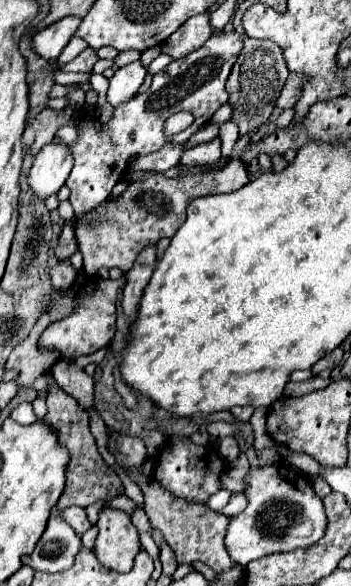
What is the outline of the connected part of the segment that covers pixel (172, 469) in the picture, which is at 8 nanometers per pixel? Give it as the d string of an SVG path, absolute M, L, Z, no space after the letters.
M182 438L178 444L168 444L160 456L160 464L154 472L154 478L162 482L176 496L184 496L190 502L206 502L206 498L220 490L220 472L224 470L224 460L218 452L208 452L204 446L194 446L188 438Z

